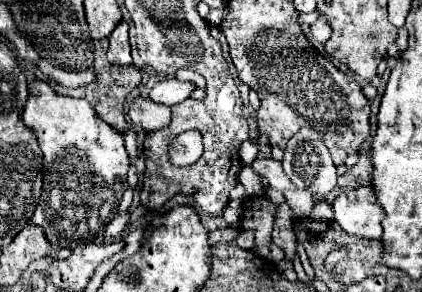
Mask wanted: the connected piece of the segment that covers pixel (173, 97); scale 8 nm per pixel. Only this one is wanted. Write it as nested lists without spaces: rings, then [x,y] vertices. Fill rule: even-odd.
[[[169,78],[169,80],[157,82],[151,88],[149,98],[159,104],[165,104],[165,106],[175,106],[177,102],[187,100],[191,96],[193,88],[195,88],[193,82],[179,82],[177,78]]]

